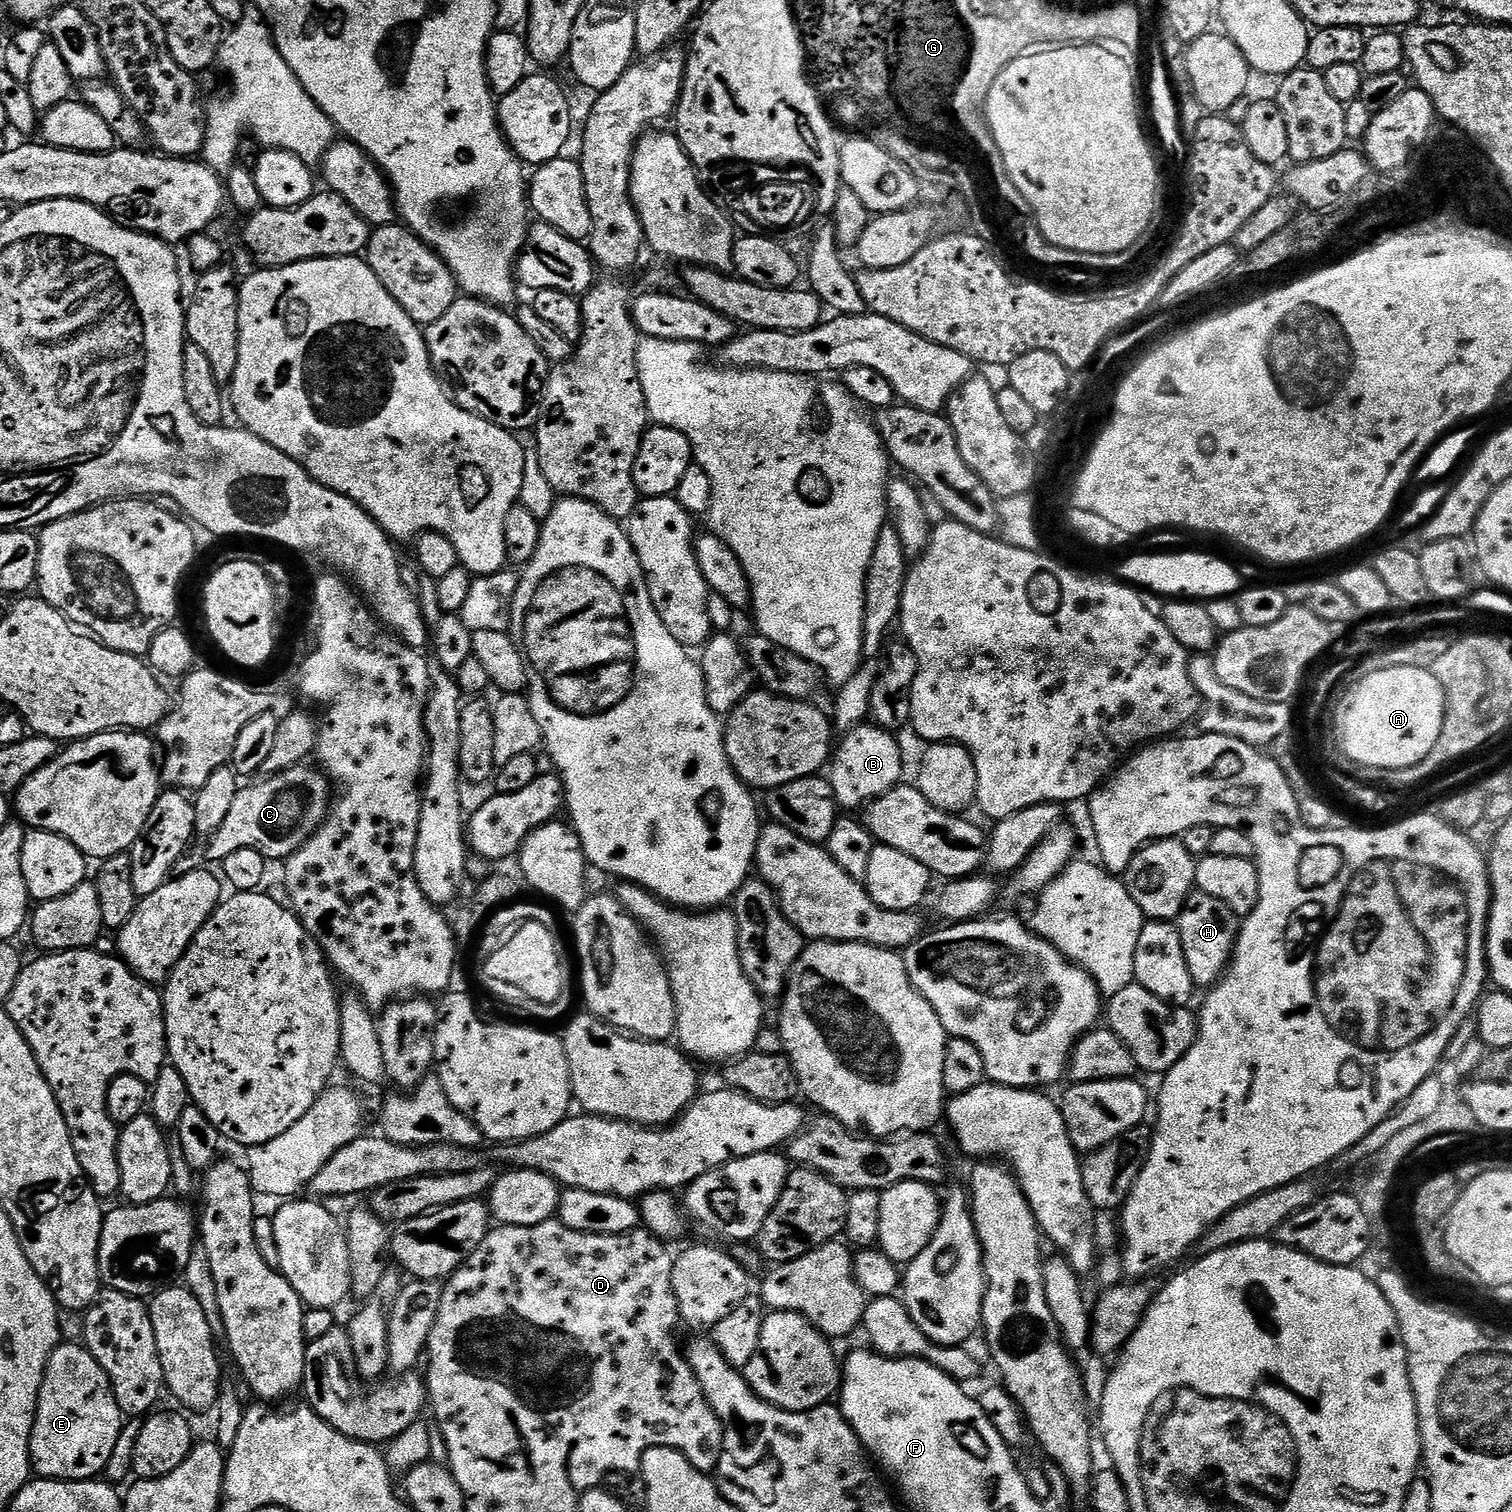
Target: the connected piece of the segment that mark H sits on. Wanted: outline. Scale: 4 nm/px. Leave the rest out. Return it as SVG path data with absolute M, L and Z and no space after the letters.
M1199 890L1193 891L1178 917L1178 927L1182 938L1182 950L1186 954L1186 966L1190 966L1190 978L1194 978L1197 989L1208 990L1215 985L1229 967L1236 938L1240 934L1241 921L1218 898Z

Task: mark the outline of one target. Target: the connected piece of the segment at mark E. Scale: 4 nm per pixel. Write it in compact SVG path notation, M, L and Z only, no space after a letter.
M61 1342L48 1359L40 1397L36 1399L36 1421L30 1438L32 1467L37 1477L45 1480L90 1480L105 1471L110 1456L117 1445L126 1417L120 1411L110 1378L83 1343Z

